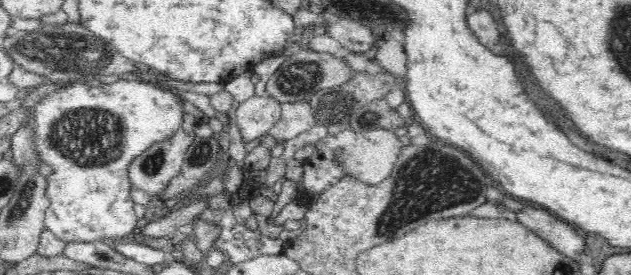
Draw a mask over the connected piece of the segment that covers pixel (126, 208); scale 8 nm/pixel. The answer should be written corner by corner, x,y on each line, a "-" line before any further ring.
116,79
114,83
100,83
96,87
92,85
82,85
82,83
76,83
76,80
72,80
72,83
64,81
58,89
46,93
44,97
40,97
34,105
32,105
32,145
30,148
34,150
34,160
40,164
48,165
52,169
50,175
44,176
44,187
42,187
42,196
48,200
48,205
44,207
44,229
52,232
56,237
66,242
98,242
98,241
110,241
113,239
121,239
125,235
132,233
135,227
137,227
138,218
134,214
134,208
130,191
132,191
132,185
129,178
129,167
132,161
136,159
140,154
144,153
149,147
160,142
170,141
176,133
180,131
180,127
183,125
183,118
185,113
182,109
182,102
184,99
180,98
180,95
173,91
173,87
166,89
164,84
160,81
154,81
154,79

